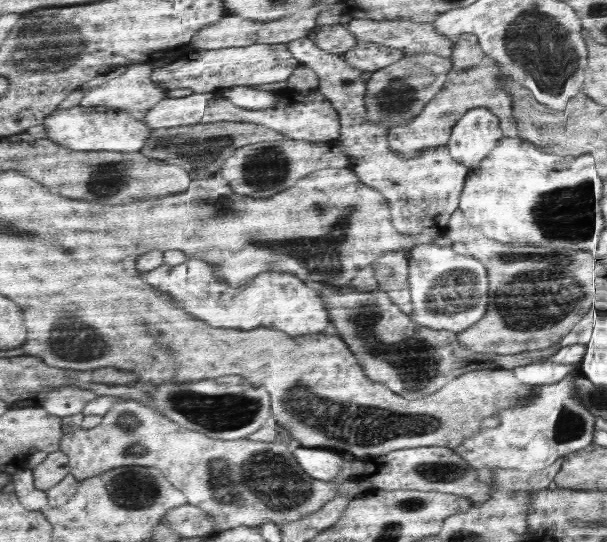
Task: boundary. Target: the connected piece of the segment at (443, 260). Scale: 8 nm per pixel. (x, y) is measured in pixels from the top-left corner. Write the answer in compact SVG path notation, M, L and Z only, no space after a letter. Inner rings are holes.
M420 244L410 249L408 257L408 285L410 295L412 295L412 313L409 315L414 323L424 326L430 331L445 330L452 332L462 332L468 327L476 324L477 321L485 316L486 303L489 301L489 279L487 269L474 257L464 257L464 255L456 254L450 245Z

